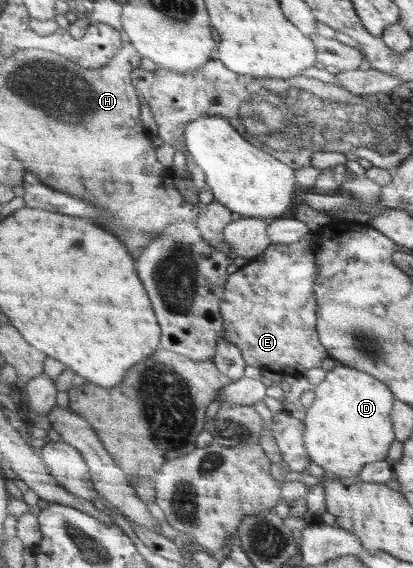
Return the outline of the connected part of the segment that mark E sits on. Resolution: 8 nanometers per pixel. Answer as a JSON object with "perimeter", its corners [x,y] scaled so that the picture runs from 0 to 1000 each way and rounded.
{"perimeter":[[[755,415],[707,431],[663,430],[625,456],[591,460],[581,474],[559,484],[542,519],[538,548],[547,563],[552,597],[567,602],[593,625],[600,644],[646,650],[697,667],[736,664],[743,653],[780,648],[780,639],[804,629],[785,611],[770,586],[770,526],[765,526],[765,496],[775,488],[775,470],[763,440],[751,438]]]}

